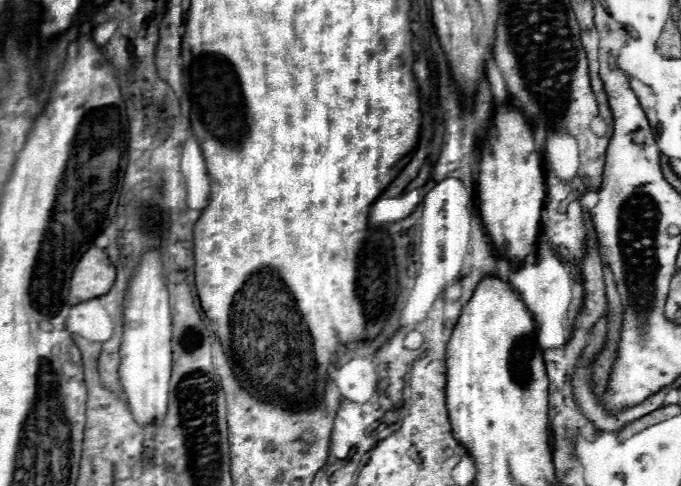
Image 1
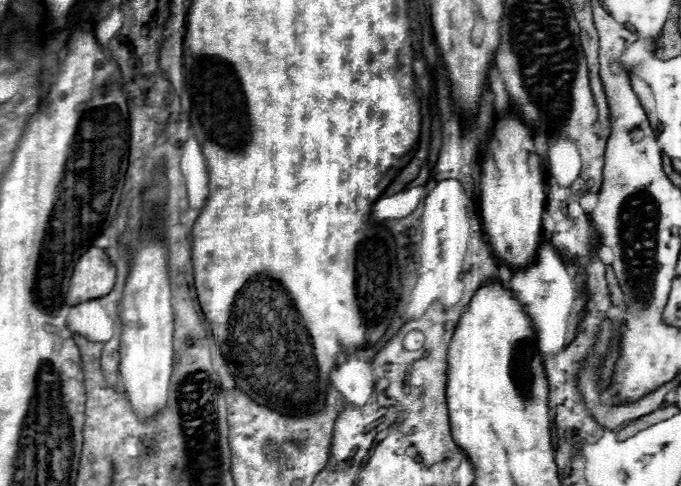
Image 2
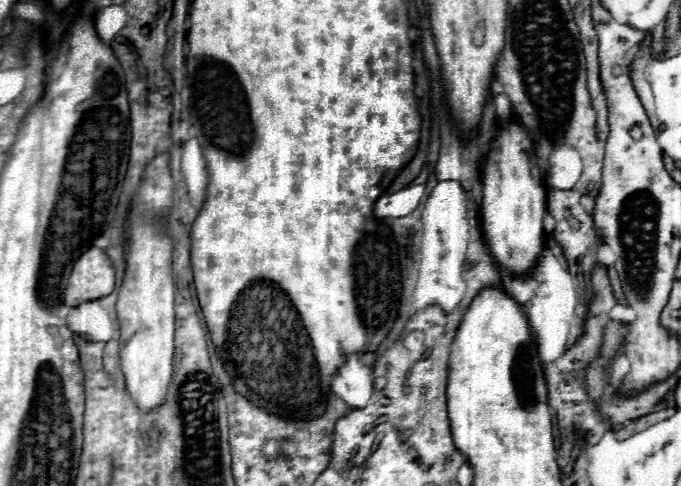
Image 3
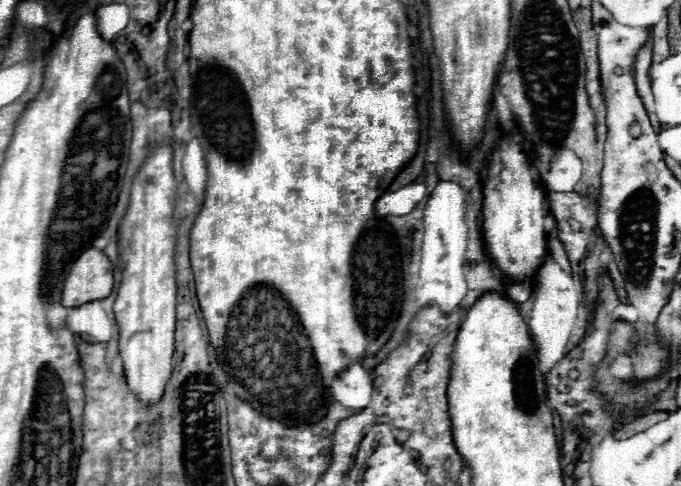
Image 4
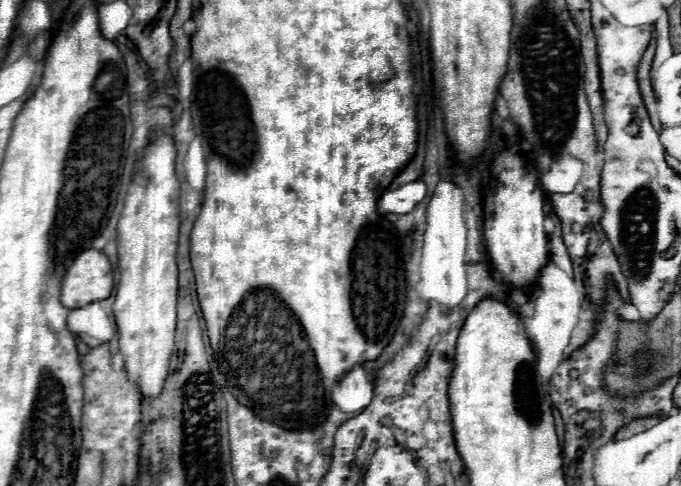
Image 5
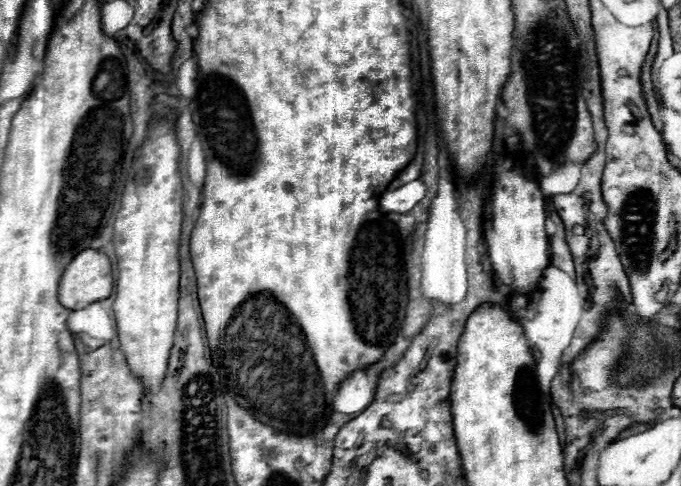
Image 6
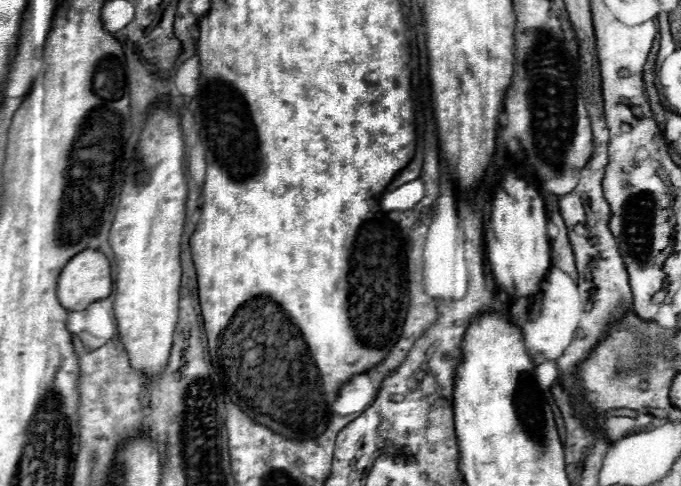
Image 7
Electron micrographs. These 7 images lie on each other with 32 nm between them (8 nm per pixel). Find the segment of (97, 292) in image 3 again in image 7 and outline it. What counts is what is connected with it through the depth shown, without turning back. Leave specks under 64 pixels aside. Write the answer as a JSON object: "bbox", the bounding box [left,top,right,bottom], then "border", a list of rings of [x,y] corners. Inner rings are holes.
{"bbox":[56,250,112,310],"border":[[[96,250],[76,254],[60,272],[56,292],[68,310],[84,310],[92,302],[108,298],[112,292],[110,262]]]}

